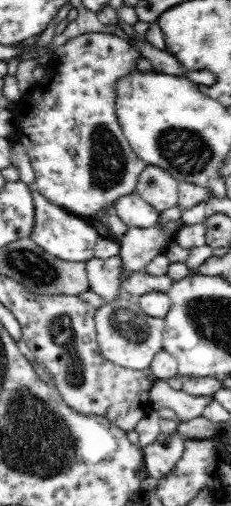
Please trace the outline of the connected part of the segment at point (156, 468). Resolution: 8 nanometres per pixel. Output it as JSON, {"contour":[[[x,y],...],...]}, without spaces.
{"contour":[[[177,431],[166,434],[159,433],[153,442],[142,446],[142,457],[144,460],[143,468],[144,473],[157,478],[158,480],[161,476],[166,475],[175,466],[175,463],[183,456],[185,450],[183,437],[179,436]]]}

